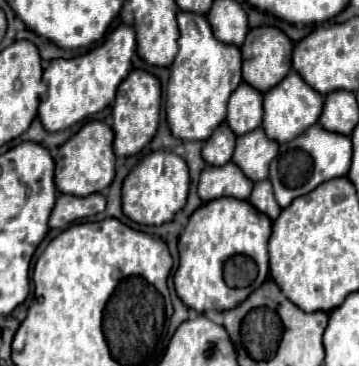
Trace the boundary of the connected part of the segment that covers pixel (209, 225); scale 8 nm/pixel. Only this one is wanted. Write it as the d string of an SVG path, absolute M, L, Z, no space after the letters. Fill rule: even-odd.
M215 198L199 206L189 216L189 222L179 238L179 268L173 276L175 290L179 298L185 302L185 306L197 312L205 312L205 310L229 310L235 308L239 302L243 302L259 284L263 284L263 280L269 274L269 254L267 254L269 236L271 236L271 220L267 218L267 214L259 214L259 210L255 210L255 206L251 206L247 200Z

